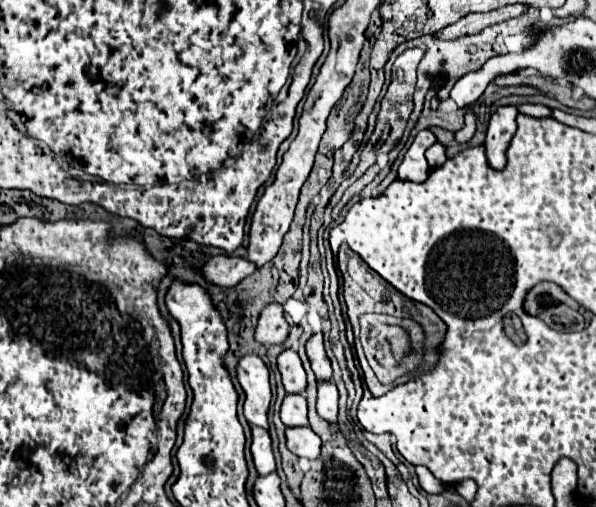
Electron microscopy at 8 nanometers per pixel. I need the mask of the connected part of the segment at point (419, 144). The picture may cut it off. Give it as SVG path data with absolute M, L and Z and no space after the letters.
M428 129L420 131L404 155L404 161L398 169L398 179L412 181L412 183L424 183L428 179L428 173L430 173L430 167L426 163L424 153L434 143L436 143L436 137Z

